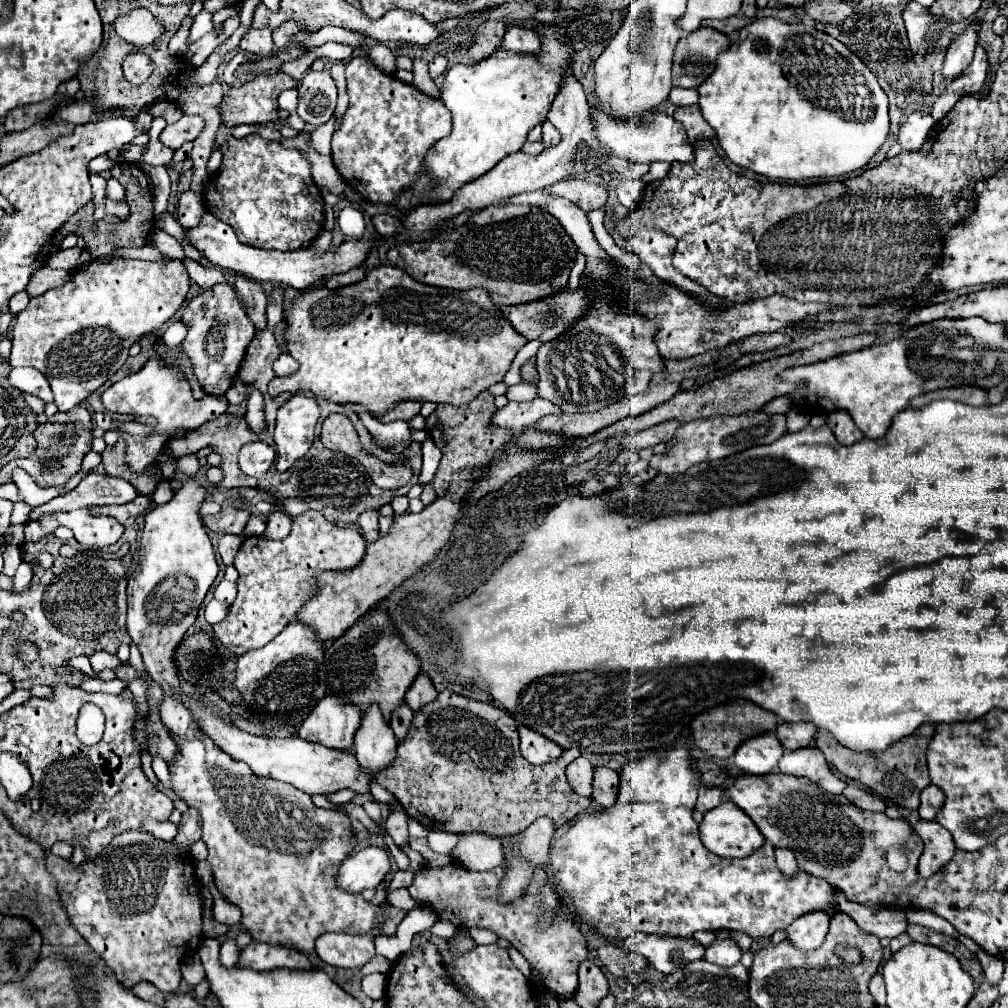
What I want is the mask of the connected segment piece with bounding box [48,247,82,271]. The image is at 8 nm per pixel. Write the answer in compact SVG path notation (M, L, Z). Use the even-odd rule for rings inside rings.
M74 247L74 249L66 249L66 257L50 257L48 267L52 267L52 269L66 269L66 271L70 271L72 267L76 267L80 253L82 253L82 251L80 251L78 247Z

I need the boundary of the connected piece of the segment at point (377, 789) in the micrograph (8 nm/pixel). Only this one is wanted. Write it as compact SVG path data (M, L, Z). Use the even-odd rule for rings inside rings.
M376 779L370 781L370 793L372 793L374 801L378 801L378 803L386 803L386 805L388 805L390 799L392 799L392 793L386 791L386 789L382 789L382 787L376 783Z

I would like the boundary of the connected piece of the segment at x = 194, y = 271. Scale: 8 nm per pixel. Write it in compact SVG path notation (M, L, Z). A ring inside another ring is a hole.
M187 257L182 262L188 271L190 279L203 290L211 289L218 283L227 284L225 275L215 267L204 267Z

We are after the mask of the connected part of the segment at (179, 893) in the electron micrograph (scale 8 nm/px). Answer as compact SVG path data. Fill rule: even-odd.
M188 807L170 843L146 831L124 831L116 835L96 859L80 865L48 853L48 869L58 879L60 897L64 899L72 925L128 989L140 981L148 981L160 991L176 991L182 979L180 961L188 945L200 945L200 879L194 873L192 861L182 861L174 853L176 845L194 845L200 839L200 813Z

